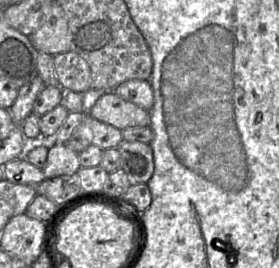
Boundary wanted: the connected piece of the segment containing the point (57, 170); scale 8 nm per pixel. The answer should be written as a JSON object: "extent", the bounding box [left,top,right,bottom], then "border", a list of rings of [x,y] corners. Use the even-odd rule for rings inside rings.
{"extent":[43,143,81,178],"border":[[[51,143],[43,172],[45,178],[77,174],[81,168],[79,153],[66,143]]]}

